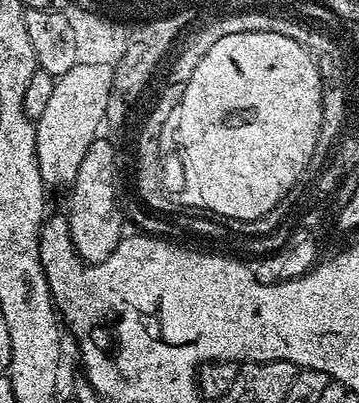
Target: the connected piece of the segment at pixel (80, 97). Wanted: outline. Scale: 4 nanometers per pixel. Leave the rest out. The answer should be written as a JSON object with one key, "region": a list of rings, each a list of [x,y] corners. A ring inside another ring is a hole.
{"region":[[[83,63],[71,67],[71,71],[54,80],[49,100],[35,121],[39,171],[46,186],[72,186],[79,163],[83,163],[83,155],[87,155],[87,147],[98,140],[100,133],[97,132],[105,121],[113,77],[114,68],[111,66]]]}

